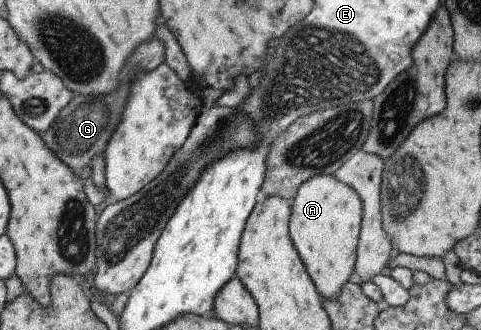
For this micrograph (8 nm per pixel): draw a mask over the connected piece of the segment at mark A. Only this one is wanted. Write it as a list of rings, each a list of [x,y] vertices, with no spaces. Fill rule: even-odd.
[[[315,174],[300,184],[290,205],[290,240],[321,298],[333,299],[353,274],[362,210],[359,194],[332,175]]]

